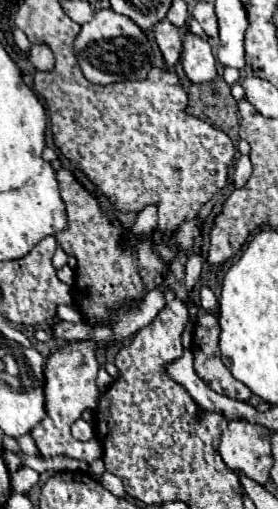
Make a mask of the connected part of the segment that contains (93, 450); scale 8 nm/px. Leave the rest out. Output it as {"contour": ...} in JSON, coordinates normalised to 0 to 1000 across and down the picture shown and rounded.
{"contour":[[[266,670],[237,674],[230,682],[187,690],[165,705],[158,721],[158,796],[165,796],[165,819],[108,847],[129,878],[137,898],[180,902],[180,898],[252,898],[281,906],[338,906],[367,896],[367,874],[338,861],[313,868],[281,866],[252,851],[252,835],[295,819],[309,804],[345,804],[345,788],[360,780],[345,737],[360,727],[360,713],[338,694],[331,670]]]}

